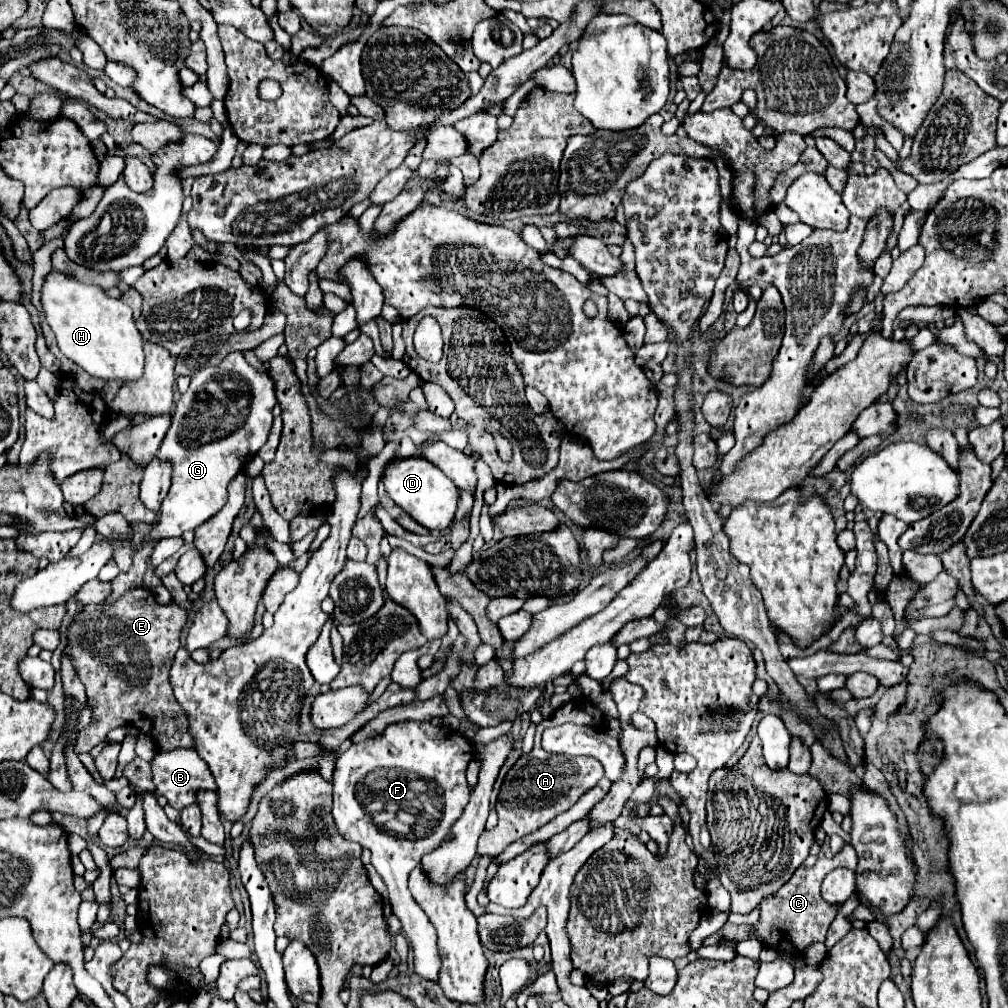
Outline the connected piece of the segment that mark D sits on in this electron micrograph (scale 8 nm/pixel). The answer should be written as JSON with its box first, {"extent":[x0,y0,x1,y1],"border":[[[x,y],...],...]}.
{"extent":[380,456,458,530],"border":[[[410,456],[390,460],[380,478],[388,496],[422,526],[430,530],[444,530],[454,520],[454,512],[458,506],[458,488],[452,484],[450,478],[442,474],[442,470],[438,470],[426,458]]]}

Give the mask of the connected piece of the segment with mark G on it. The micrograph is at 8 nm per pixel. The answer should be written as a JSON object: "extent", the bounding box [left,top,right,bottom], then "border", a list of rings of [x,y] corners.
{"extent":[146,352,274,540],"border":[[[232,352],[222,364],[206,366],[192,376],[192,384],[188,392],[180,396],[172,426],[158,450],[160,458],[174,462],[174,474],[166,502],[162,502],[160,522],[146,540],[182,536],[186,530],[194,530],[206,522],[206,518],[214,516],[226,504],[228,482],[268,438],[274,406],[272,378],[252,368],[242,352]]]}

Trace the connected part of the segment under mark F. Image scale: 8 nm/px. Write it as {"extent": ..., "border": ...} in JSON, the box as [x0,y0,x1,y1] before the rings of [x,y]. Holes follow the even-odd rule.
{"extent":[332,720,474,980],"border":[[[406,720],[398,724],[388,724],[382,734],[352,744],[344,754],[338,756],[334,768],[332,816],[336,828],[344,838],[350,838],[352,842],[358,842],[364,848],[372,850],[372,864],[388,886],[394,916],[398,916],[398,920],[402,922],[402,930],[414,948],[416,974],[426,980],[438,980],[440,960],[436,948],[436,930],[426,918],[424,910],[410,896],[408,876],[420,864],[422,856],[430,854],[430,850],[434,850],[434,846],[438,846],[438,842],[442,842],[446,834],[450,834],[450,826],[454,826],[454,822],[462,816],[462,810],[466,808],[470,798],[466,766],[472,756],[474,746],[466,742],[460,732],[446,732],[444,728],[436,728],[428,722]],[[368,774],[372,774],[372,780],[364,780]]]}

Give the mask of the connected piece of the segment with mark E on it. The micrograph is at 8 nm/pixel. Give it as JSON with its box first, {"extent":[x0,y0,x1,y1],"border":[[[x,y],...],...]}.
{"extent":[68,588,194,754],"border":[[[148,588],[128,590],[114,606],[92,604],[78,612],[68,630],[68,650],[74,656],[78,676],[86,686],[88,702],[94,708],[92,718],[96,720],[96,724],[90,724],[78,734],[74,746],[78,754],[90,752],[110,730],[124,722],[136,726],[136,716],[138,728],[152,736],[158,750],[166,752],[194,746],[188,734],[186,714],[170,686],[170,666],[180,648],[180,634],[186,622],[188,614],[182,608],[174,602],[166,606],[158,604]]]}

